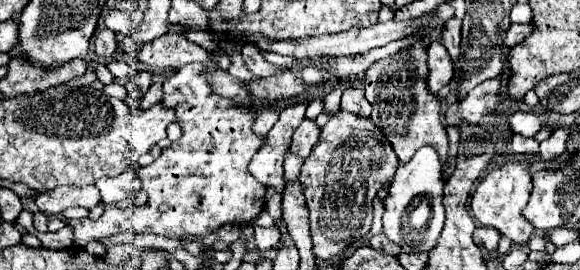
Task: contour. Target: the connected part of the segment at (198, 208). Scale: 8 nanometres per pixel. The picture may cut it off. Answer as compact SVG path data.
M195 63L181 67L165 79L163 103L175 109L183 137L171 143L169 149L163 149L151 165L139 169L149 201L143 207L127 211L105 205L105 213L97 221L67 221L73 229L75 245L85 247L89 241L99 241L129 229L175 239L183 239L185 235L203 237L229 223L249 223L263 211L265 185L247 173L251 157L263 145L263 137L251 129L257 111L241 109L233 101L215 95L209 87L209 76L203 64Z

